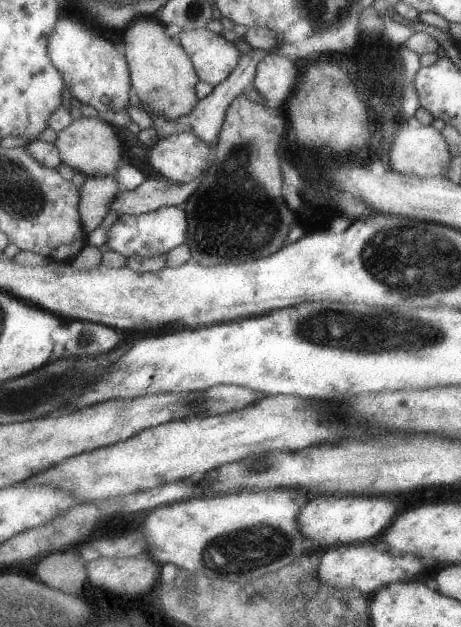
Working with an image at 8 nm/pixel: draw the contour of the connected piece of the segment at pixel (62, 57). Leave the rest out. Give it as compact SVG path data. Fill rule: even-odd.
M61 16L47 38L47 56L62 76L70 96L81 104L92 106L97 112L114 113L127 108L131 86L125 56L115 50L113 42L103 38L97 30L89 28L77 18Z

